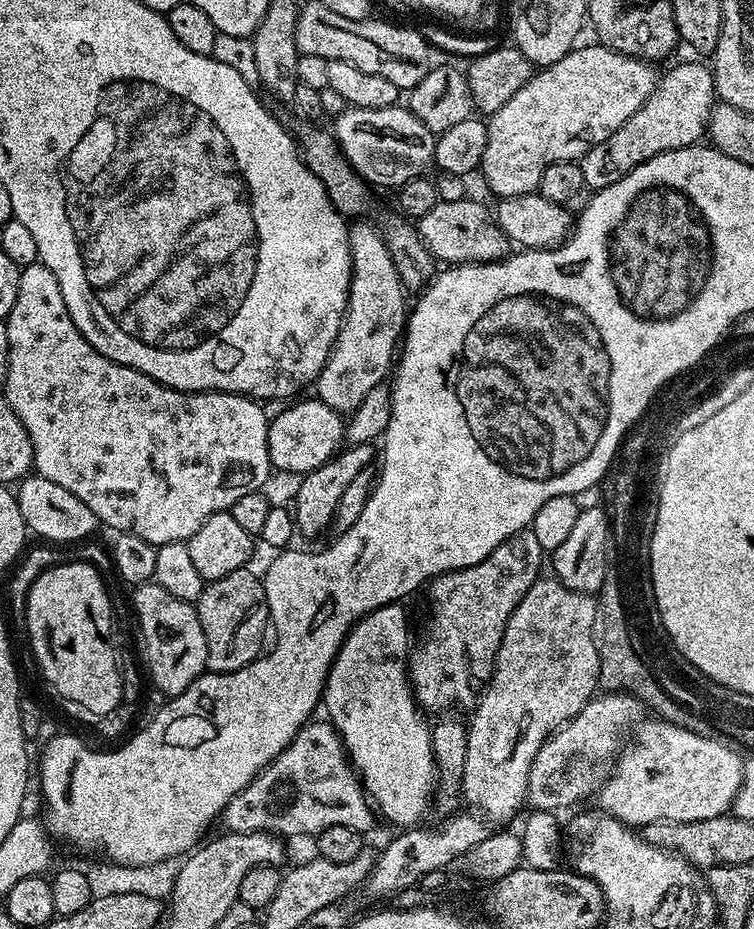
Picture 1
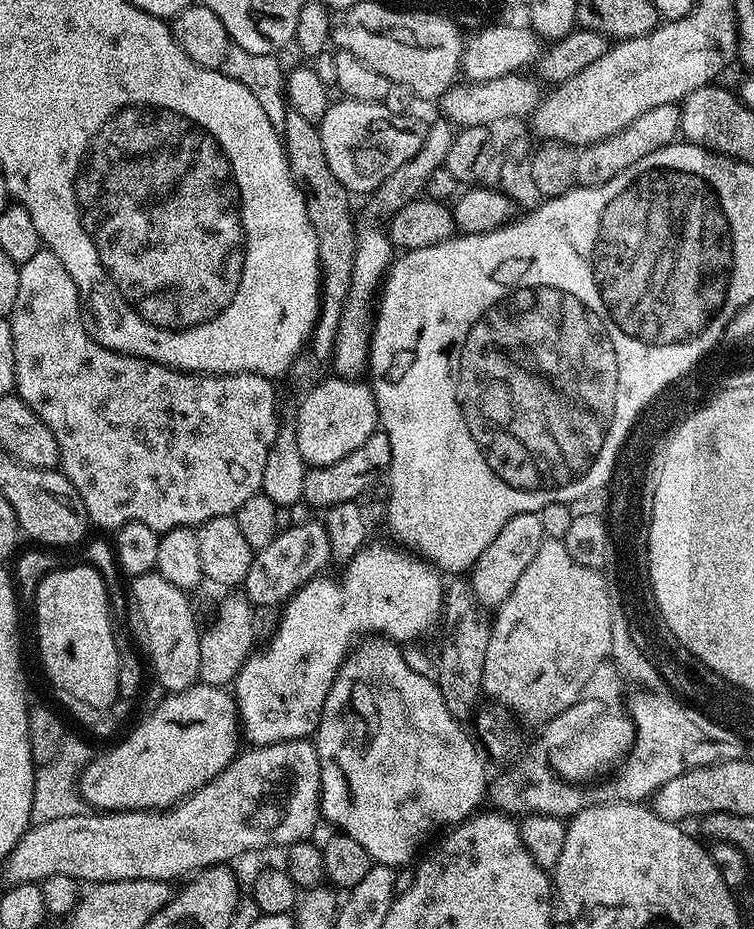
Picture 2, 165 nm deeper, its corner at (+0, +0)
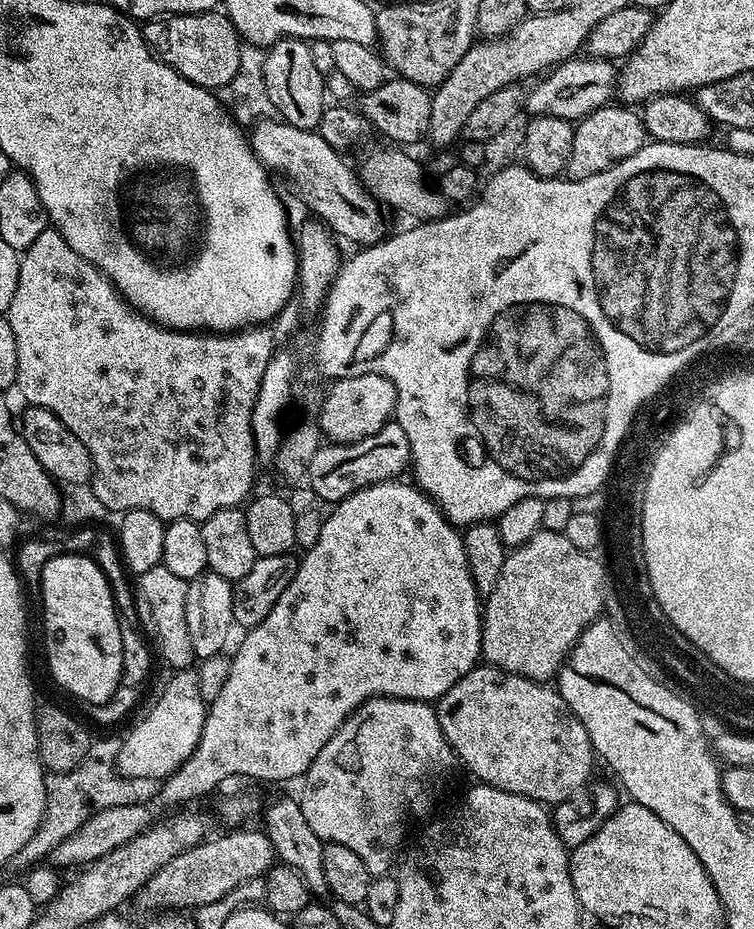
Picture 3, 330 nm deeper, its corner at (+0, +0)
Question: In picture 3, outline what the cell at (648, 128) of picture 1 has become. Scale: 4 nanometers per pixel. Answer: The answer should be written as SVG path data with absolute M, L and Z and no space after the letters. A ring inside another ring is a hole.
M620 102L603 104L589 116L583 116L574 127L574 146L570 150L567 179L594 178L594 174L602 174L602 170L630 158L630 154L638 154L649 140L643 115L635 107Z

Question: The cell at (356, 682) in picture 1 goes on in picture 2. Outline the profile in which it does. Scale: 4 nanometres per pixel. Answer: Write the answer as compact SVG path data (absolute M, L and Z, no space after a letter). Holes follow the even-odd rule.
M372 638L361 643L355 651L349 654L342 662L342 666L330 686L330 694L326 694L326 702L320 715L320 725L316 727L314 733L314 743L318 750L318 762L320 763L321 817L325 821L329 820L336 827L333 829L354 838L354 842L359 842L366 849L366 854L370 854L373 862L395 869L399 869L400 864L410 863L409 865L411 865L417 859L416 851L419 850L420 843L431 832L436 832L439 828L447 829L449 826L462 824L469 816L473 815L481 807L479 804L483 800L485 803L490 783L490 771L488 772L487 766L484 765L485 753L481 751L477 741L471 735L468 737L464 733L465 725L455 720L450 714L450 710L446 710L446 702L442 702L442 694L436 688L435 679L431 675L423 676L418 669L411 668L400 648L403 647L399 643L387 638Z

